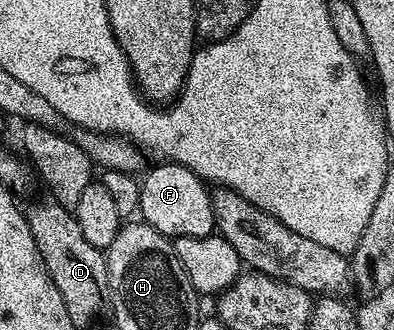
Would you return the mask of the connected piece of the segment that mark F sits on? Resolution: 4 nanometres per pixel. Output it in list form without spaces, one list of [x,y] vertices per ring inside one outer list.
[[[160,161],[149,170],[142,175],[139,183],[139,214],[142,221],[172,240],[181,236],[209,236],[216,233],[212,191],[204,179],[176,162]]]

